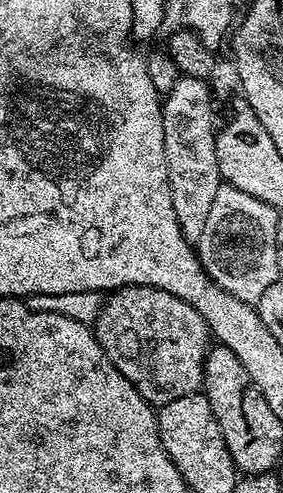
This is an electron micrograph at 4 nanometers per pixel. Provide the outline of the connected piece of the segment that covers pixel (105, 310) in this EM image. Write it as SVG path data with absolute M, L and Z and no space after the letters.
M123 286L103 301L102 311L93 322L92 329L108 360L116 364L119 372L151 406L161 408L172 400L180 400L180 396L196 394L202 390L204 360L212 345L212 335L204 316L200 316L192 304L172 296L172 292L164 292L155 286Z

